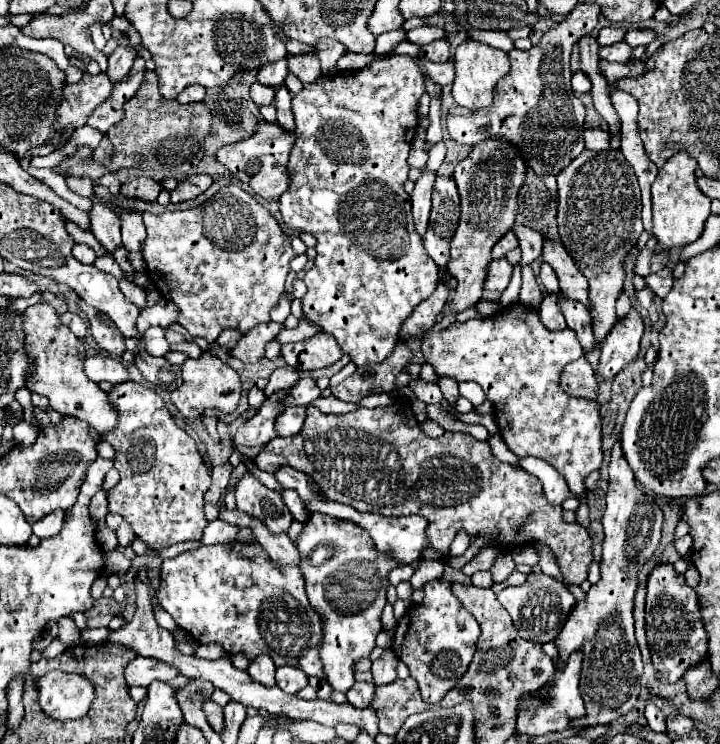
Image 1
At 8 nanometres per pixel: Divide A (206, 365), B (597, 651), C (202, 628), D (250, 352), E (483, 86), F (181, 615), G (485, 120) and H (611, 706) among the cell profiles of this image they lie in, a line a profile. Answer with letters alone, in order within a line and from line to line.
A
B H
C F
D
E
G

